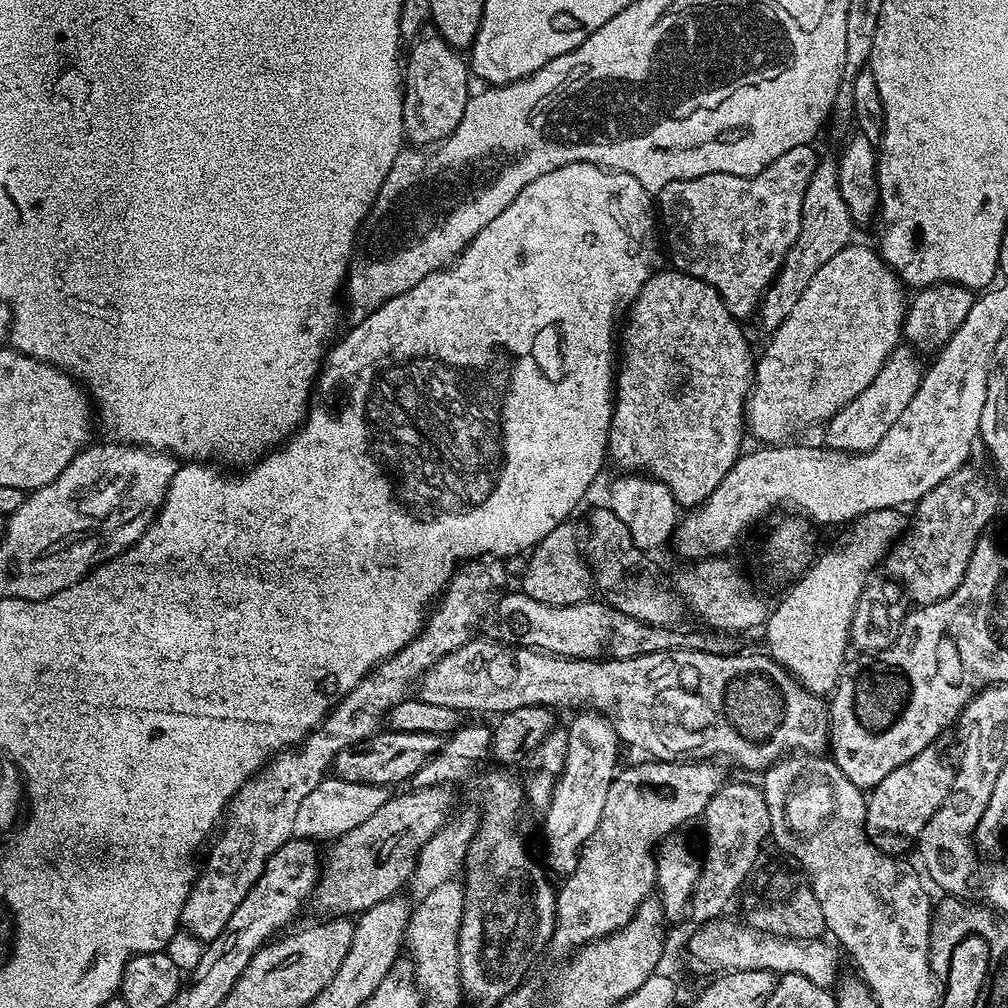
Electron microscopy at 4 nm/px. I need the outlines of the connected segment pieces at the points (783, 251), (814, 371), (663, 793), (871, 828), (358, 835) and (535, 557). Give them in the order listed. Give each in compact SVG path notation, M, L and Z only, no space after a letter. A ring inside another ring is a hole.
M812 144L794 146L794 150L786 150L782 158L774 158L774 162L756 176L702 174L698 178L670 182L658 193L658 220L662 225L667 259L668 256L672 259L671 267L714 286L730 314L741 322L757 315L765 293L798 238L802 226L802 198L806 198L806 186L810 186L818 163L814 149Z
M849 243L847 248L843 248L838 254L834 254L834 258L830 258L830 262L826 262L826 266L822 266L822 270L818 270L818 274L814 274L810 286L806 286L806 290L802 290L802 294L798 298L798 306L794 306L794 310L790 310L786 319L771 333L772 341L769 342L764 357L761 360L759 357L755 365L754 383L750 399L746 405L746 428L751 439L753 436L754 439L760 440L756 442L761 445L779 446L796 438L796 435L803 428L808 428L811 424L821 423L820 425L823 425L832 417L837 416L849 402L858 398L858 394L862 394L862 390L866 390L866 386L870 386L870 382L874 382L874 378L878 378L878 370L882 370L882 366L888 360L888 355L901 343L906 317L905 285L900 277L885 264L884 259L880 257L879 251L875 247L867 248L864 244L856 243Z
M670 760L647 761L649 764L632 764L628 769L617 771L613 784L607 791L606 806L602 818L580 849L577 866L563 881L564 889L559 889L556 902L556 929L550 945L551 955L568 958L577 948L611 936L622 930L630 918L642 906L644 900L653 895L656 887L656 859L662 841L673 835L683 824L703 817L707 804L726 783L724 772L716 762L673 762Z
M932 750L918 753L910 762L898 766L898 770L886 774L886 778L882 778L882 782L871 789L870 795L867 797L868 813L864 827L869 840L881 852L900 854L896 852L906 851L911 844L913 847L914 841L919 837L920 831L926 826L928 819L939 810L944 799L952 792L953 765L951 763L948 765L942 757L935 756L934 753L935 751Z
M437 786L393 795L376 813L370 814L362 826L354 826L354 830L339 837L331 845L332 853L328 861L323 861L320 880L316 883L314 905L324 912L320 914L328 918L348 918L397 895L400 887L411 881L422 846L426 846L449 819L452 790L448 786Z
M572 522L557 524L546 538L536 543L527 557L528 565L524 568L522 591L530 598L552 608L565 608L585 603L594 592L594 580L585 553L582 551L582 532ZM532 556L532 557L531 557Z

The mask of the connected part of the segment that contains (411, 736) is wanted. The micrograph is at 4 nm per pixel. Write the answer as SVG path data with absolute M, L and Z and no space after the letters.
M381 730L364 741L362 746L347 748L336 755L332 764L335 779L355 784L393 786L403 780L411 781L426 762L442 750L442 737L433 732L394 732Z

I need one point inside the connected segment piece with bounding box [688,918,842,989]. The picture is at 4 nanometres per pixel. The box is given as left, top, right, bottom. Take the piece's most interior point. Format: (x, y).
(719, 947)

